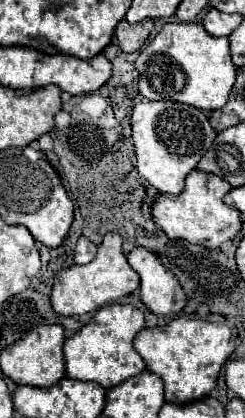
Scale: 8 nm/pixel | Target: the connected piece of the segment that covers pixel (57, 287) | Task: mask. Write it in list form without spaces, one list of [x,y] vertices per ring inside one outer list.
[[[105,235],[105,239],[99,245],[99,251],[91,263],[71,265],[69,269],[63,269],[55,275],[53,293],[51,293],[51,307],[55,313],[67,315],[67,317],[85,315],[85,313],[97,311],[99,307],[133,293],[137,287],[139,287],[139,277],[129,267],[127,259],[121,251],[121,237]]]

